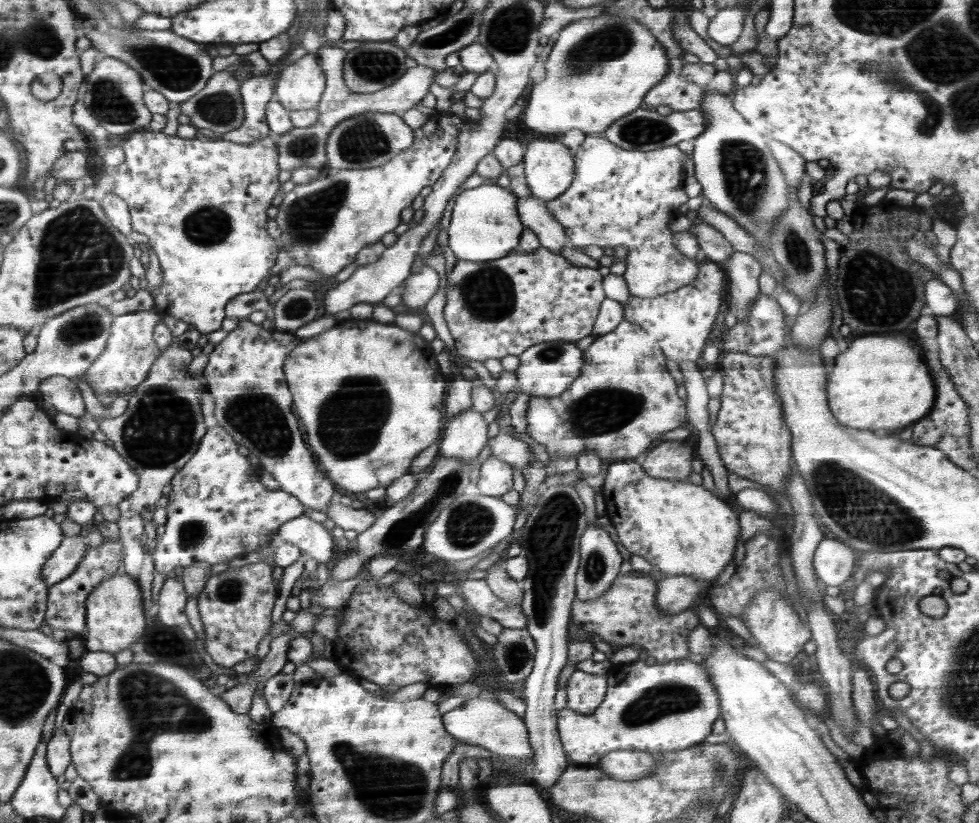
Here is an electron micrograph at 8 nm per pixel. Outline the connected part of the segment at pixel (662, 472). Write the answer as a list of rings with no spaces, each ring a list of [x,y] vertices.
[[[666,441],[640,459],[648,476],[684,481],[692,472],[692,446],[684,441]]]

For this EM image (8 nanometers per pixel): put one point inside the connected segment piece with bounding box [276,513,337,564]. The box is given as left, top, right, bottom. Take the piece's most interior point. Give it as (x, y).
(312, 538)

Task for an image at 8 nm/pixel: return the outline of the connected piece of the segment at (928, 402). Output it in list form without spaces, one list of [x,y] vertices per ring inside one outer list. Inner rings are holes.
[[[864,336],[854,340],[839,356],[831,372],[828,396],[832,396],[831,411],[844,426],[860,430],[876,430],[876,426],[904,428],[924,418],[935,404],[934,398],[938,398],[918,346],[890,336]]]

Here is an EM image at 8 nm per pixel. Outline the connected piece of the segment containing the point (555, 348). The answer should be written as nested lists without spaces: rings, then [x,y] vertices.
[[[552,340],[527,348],[521,355],[518,368],[515,370],[518,388],[530,396],[558,396],[579,378],[580,370],[585,366],[584,352],[578,350],[574,343],[564,340]]]

